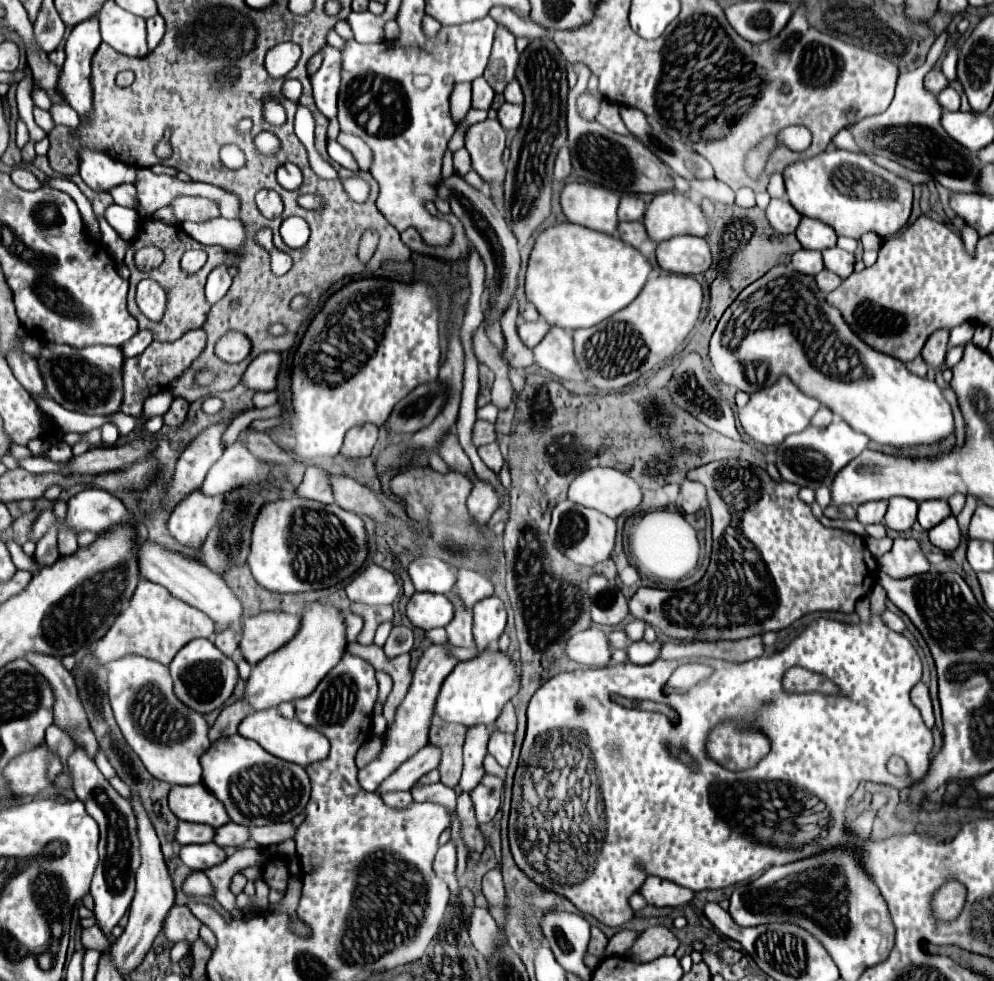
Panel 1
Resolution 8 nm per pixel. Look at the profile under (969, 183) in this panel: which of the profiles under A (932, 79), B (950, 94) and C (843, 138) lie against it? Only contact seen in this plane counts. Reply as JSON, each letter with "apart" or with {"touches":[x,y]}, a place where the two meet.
{"A":{"touches":[924,85]},"B":{"touches":[938,102]},"C":{"touches":[854,139]}}

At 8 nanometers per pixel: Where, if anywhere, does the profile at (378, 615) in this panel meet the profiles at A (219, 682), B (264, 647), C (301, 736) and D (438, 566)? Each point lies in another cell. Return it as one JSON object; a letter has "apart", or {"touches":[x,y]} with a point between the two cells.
{"A":"apart","B":"apart","C":"apart","D":"apart"}

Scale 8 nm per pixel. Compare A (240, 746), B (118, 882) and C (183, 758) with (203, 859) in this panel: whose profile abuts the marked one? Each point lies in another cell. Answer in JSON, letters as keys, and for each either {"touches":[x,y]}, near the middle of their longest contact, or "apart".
{"A":"apart","B":"apart","C":"apart"}

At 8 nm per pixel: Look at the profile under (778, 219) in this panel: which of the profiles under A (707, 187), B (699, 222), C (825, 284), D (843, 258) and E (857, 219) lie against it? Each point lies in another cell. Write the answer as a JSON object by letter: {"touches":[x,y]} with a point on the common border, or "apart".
{"A":"apart","B":"apart","C":"apart","D":"apart","E":{"touches":[794,207]}}

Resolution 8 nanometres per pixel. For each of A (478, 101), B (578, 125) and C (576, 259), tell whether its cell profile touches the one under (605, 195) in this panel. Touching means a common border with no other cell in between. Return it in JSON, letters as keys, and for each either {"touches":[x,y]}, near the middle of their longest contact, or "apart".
{"A":"apart","B":{"touches":[598,185]},"C":{"touches":[591,228]}}

